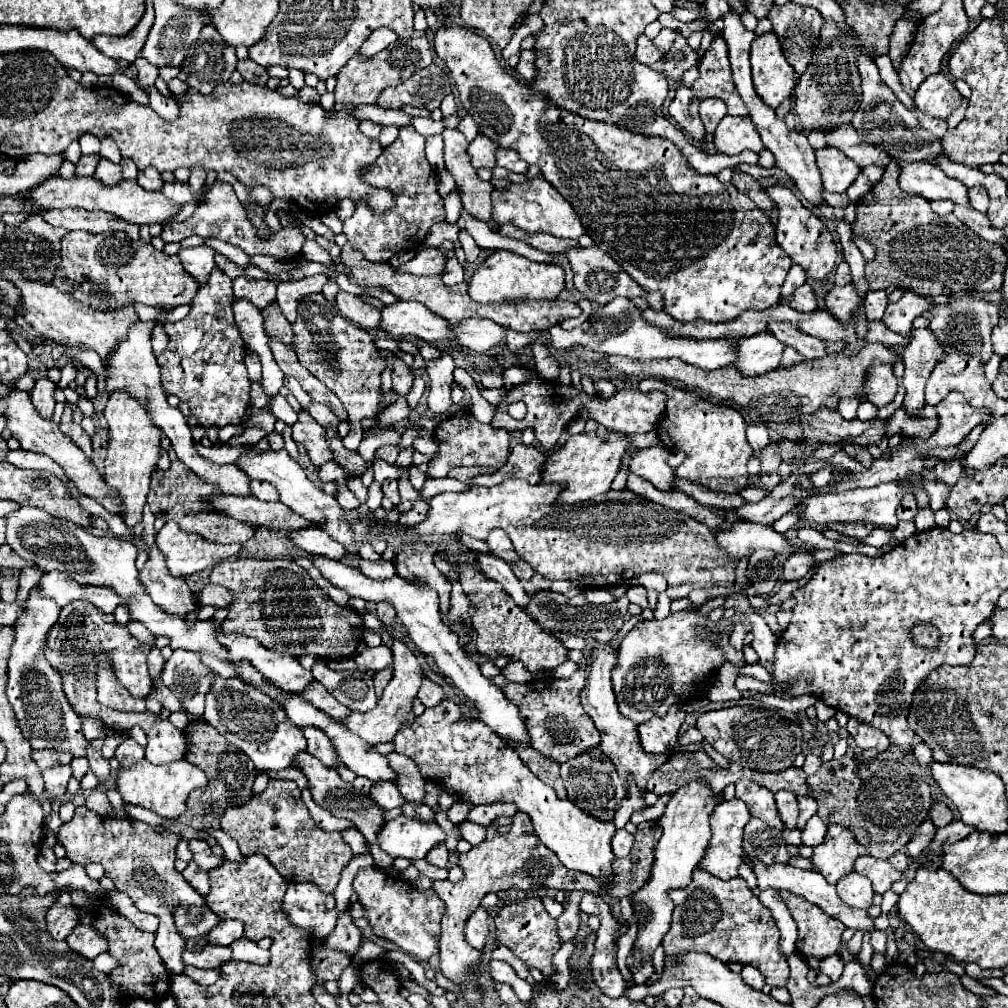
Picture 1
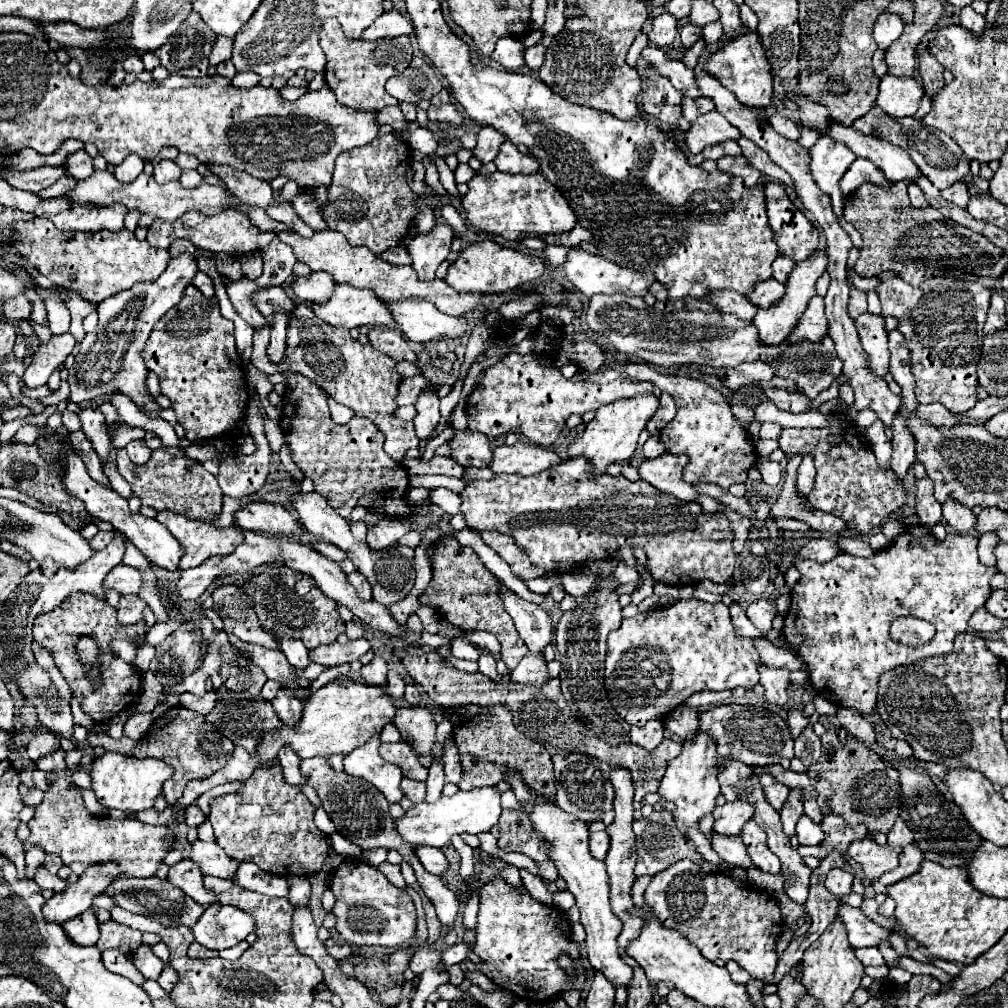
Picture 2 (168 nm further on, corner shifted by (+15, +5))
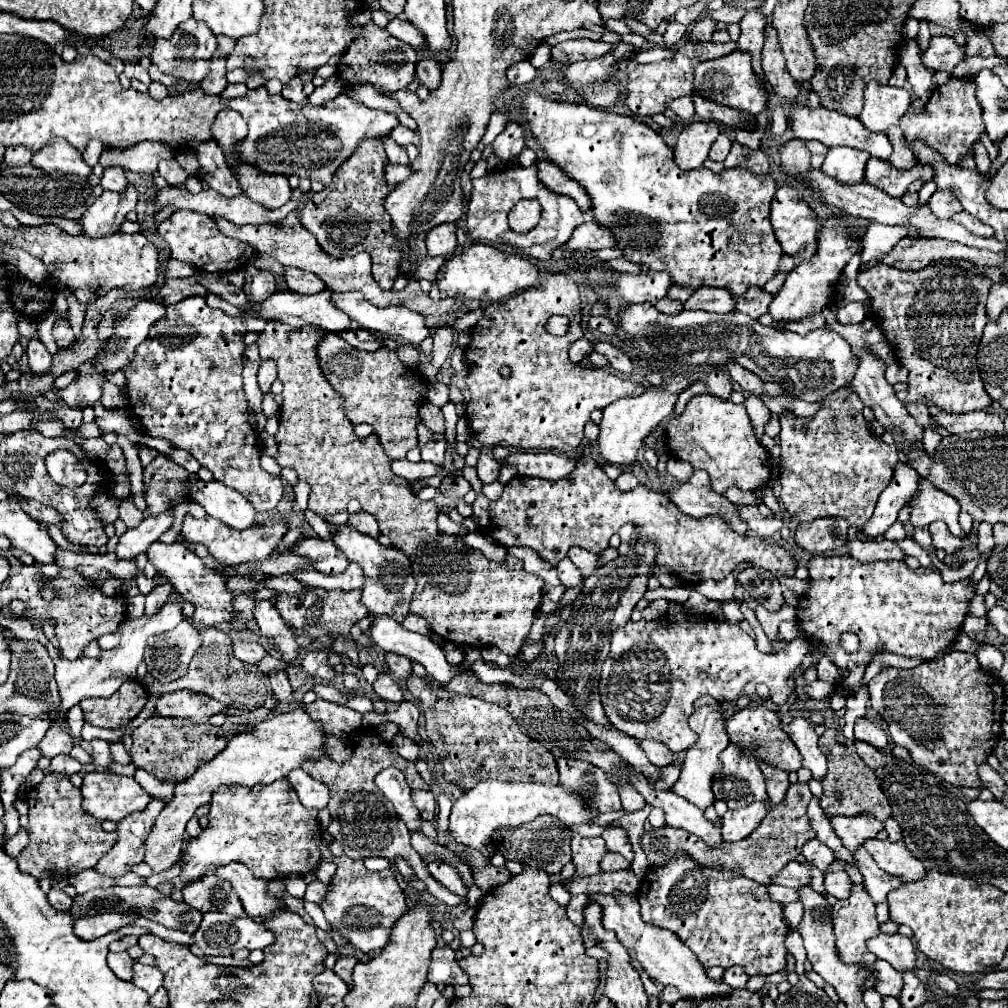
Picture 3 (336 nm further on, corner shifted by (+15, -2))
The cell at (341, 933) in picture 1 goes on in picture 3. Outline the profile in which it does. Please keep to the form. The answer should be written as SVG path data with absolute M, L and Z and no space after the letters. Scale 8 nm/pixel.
M338 955L338 961L336 961L336 965L334 965L334 971L336 971L336 975L340 975L348 985L352 985L352 969L354 969L356 963L358 963L358 959L352 957L352 955Z

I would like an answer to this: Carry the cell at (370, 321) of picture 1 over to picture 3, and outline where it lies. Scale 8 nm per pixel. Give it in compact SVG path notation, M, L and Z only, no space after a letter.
M288 267L284 277L286 277L290 291L296 291L296 293L314 295L314 293L320 293L322 289L326 289L326 283L318 275L312 275L312 273L294 269L294 267Z

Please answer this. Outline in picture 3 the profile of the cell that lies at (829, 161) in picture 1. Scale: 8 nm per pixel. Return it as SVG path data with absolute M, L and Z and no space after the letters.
M832 147L826 153L822 171L840 183L862 183L864 165L868 159L870 155L866 151L858 151L852 147Z

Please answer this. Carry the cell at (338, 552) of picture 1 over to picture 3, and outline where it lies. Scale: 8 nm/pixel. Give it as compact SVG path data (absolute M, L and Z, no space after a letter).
M200 481L190 487L190 493L192 501L200 503L210 517L236 531L244 531L258 523L252 503L248 503L248 499L244 499L244 495L240 495L236 489L226 487L220 481L210 481L208 485Z

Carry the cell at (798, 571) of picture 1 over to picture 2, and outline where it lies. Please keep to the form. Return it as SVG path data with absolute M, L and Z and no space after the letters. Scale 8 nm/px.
M810 540L798 554L796 554L796 560L802 560L802 558L812 558L812 560L818 560L818 562L828 562L832 560L836 554L842 554L844 550L838 546L838 542L834 540Z

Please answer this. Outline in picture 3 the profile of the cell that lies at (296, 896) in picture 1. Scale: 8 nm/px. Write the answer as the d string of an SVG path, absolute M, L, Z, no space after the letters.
M292 875L292 877L286 877L284 883L286 883L286 889L288 889L290 895L294 895L294 897L304 897L306 881L304 881L302 877L294 877L294 875Z

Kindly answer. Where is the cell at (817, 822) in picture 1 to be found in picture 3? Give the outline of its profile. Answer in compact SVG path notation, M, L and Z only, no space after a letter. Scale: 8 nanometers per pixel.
M808 839L808 843L804 843L802 847L802 855L812 863L816 865L820 871L824 871L836 857L832 853L832 849L828 849L820 839Z

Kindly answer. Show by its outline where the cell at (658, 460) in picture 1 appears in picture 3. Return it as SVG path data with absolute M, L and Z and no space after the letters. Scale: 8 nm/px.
M694 469L688 481L680 481L676 487L668 489L666 495L676 507L680 507L682 513L690 517L718 515L736 533L746 533L748 529L748 525L738 517L736 507L724 495L718 495L710 489L710 479L706 471Z

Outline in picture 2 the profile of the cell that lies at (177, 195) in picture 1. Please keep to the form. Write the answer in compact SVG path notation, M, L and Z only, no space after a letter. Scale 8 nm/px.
M160 160L154 166L156 182L172 182L172 180L178 180L180 174L182 174L182 170L180 170L180 166L174 160Z

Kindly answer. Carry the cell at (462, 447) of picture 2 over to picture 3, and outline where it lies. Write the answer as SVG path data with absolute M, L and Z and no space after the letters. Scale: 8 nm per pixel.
M482 451L480 457L478 457L478 463L476 463L476 471L478 471L478 477L480 477L482 483L492 483L498 477L500 463L494 457L490 457L488 453Z

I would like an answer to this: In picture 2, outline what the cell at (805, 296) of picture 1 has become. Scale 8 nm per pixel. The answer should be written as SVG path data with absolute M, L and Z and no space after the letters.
M770 278L764 282L756 282L754 290L748 294L748 300L758 308L770 308L772 304L776 304L776 300L780 300L780 296L784 296L784 290L784 284Z

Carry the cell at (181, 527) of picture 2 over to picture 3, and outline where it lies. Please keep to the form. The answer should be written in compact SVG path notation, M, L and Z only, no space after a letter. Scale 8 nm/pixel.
M186 515L184 517L184 523L182 523L182 529L180 529L180 535L184 537L186 543L202 543L204 547L208 547L208 553L212 555L214 561L224 561L224 563L242 563L242 561L258 561L258 559L264 559L270 551L276 549L276 545L280 543L280 539L286 535L288 527L286 527L286 519L268 519L264 521L262 525L256 525L256 527L250 527L246 531L232 531L228 525L212 519L212 517L206 517L206 519L194 519L192 515Z

